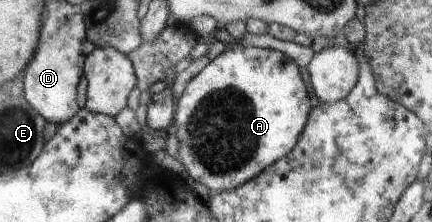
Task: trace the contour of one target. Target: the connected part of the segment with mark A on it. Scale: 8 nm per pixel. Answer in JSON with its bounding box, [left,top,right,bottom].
[174,44,310,194]

